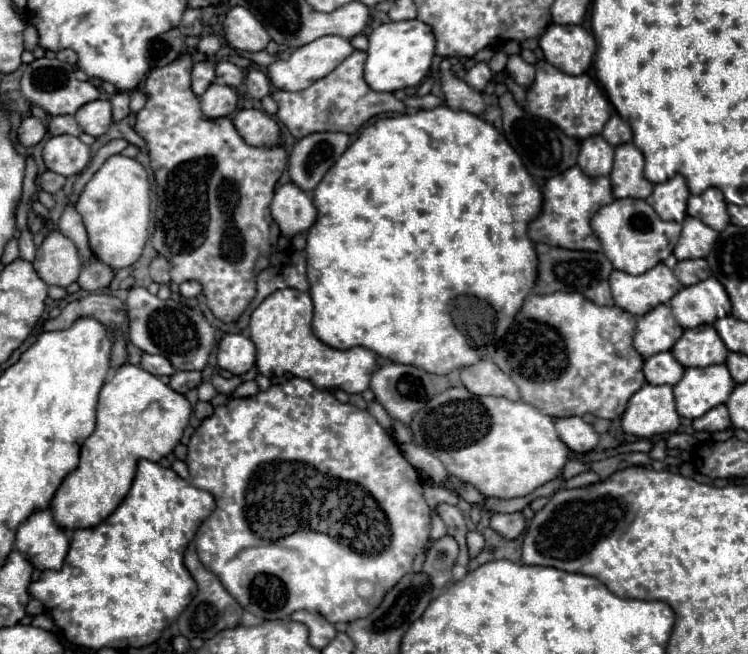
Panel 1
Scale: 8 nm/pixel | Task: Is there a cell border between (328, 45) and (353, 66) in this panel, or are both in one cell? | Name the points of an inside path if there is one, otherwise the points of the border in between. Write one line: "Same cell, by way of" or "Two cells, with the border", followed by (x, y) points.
Two cells, with the border (273, 88), (291, 92), (305, 90), (315, 80), (320, 80), (327, 76), (329, 72), (335, 70), (354, 51)

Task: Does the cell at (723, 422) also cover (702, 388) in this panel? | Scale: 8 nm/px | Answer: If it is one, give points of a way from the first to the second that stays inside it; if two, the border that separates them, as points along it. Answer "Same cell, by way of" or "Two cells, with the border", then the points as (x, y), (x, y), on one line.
Two cells, with the border (691, 422), (695, 420), (695, 418), (700, 418), (701, 416), (703, 416), (703, 414), (709, 412), (709, 410), (716, 408), (719, 404), (726, 405)

